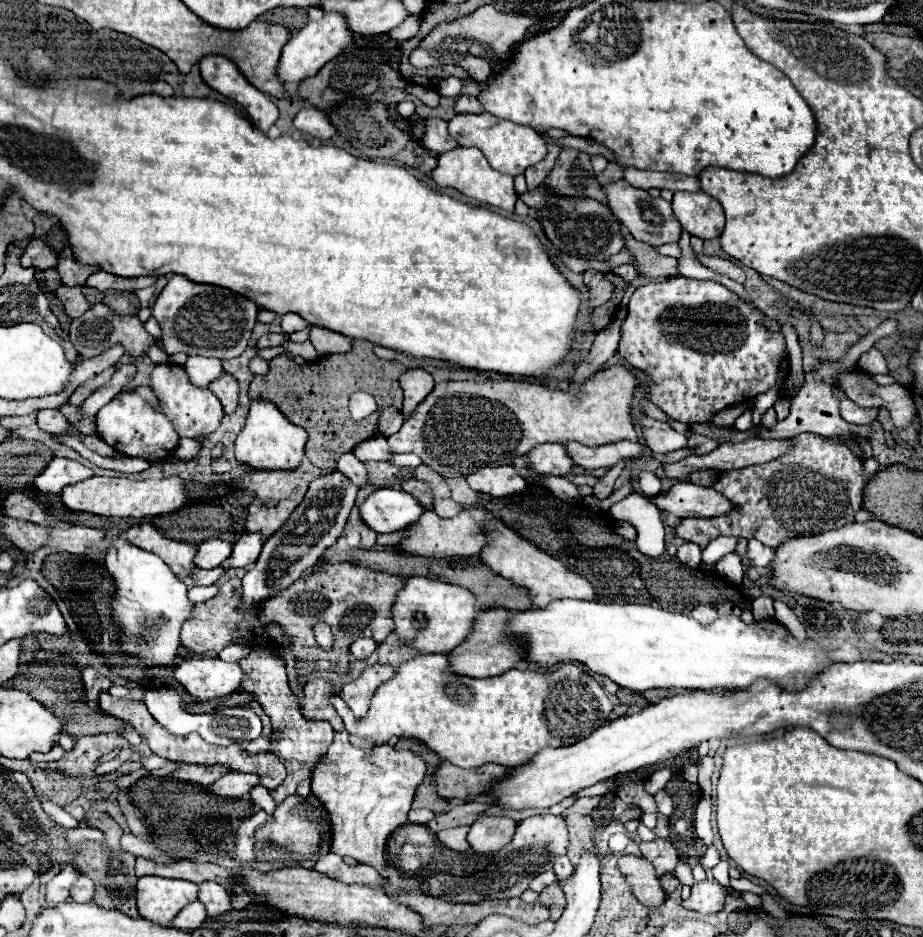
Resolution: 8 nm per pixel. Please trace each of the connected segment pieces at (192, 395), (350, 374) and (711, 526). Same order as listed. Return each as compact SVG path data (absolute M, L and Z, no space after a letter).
M170 362L158 364L150 374L150 388L160 400L160 410L164 410L164 414L168 416L168 420L172 422L172 426L180 436L188 436L188 438L196 438L200 434L208 436L220 426L220 420L224 418L224 410L216 394L210 392L208 388L196 388L188 380L184 368L178 364L170 364Z
M354 340L352 350L344 354L326 354L308 364L298 364L292 356L280 354L272 358L268 374L254 376L250 384L252 398L264 398L274 402L280 412L296 426L308 432L306 458L322 468L324 472L334 470L334 456L342 452L352 452L360 442L370 440L378 434L380 412L374 412L366 420L352 420L348 412L348 396L352 392L368 392L376 398L378 408L394 406L402 408L402 388L400 374L406 370L402 362L386 362L374 354L374 344L364 340Z
M800 434L792 450L784 456L766 464L720 474L714 488L736 506L730 514L720 518L686 518L672 532L700 548L706 548L708 542L718 536L756 538L776 548L790 538L822 534L854 522L854 514L862 506L862 474L862 460L846 442L832 442L818 434Z

